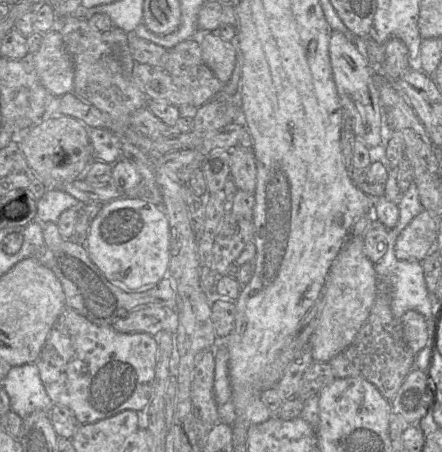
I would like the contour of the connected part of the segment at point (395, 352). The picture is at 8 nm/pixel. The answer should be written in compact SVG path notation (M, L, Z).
M377 275L376 296L366 323L348 347L328 361L335 378L362 377L372 383L389 401L396 395L405 377L416 369L416 354L407 346L401 322L392 314L391 298L391 284L380 281Z

